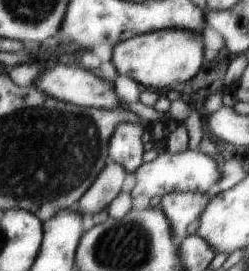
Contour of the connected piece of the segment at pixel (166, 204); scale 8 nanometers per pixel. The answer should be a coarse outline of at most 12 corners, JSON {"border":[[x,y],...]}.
{"border":[[173,192],[159,207],[183,239],[211,200],[205,192]]}

